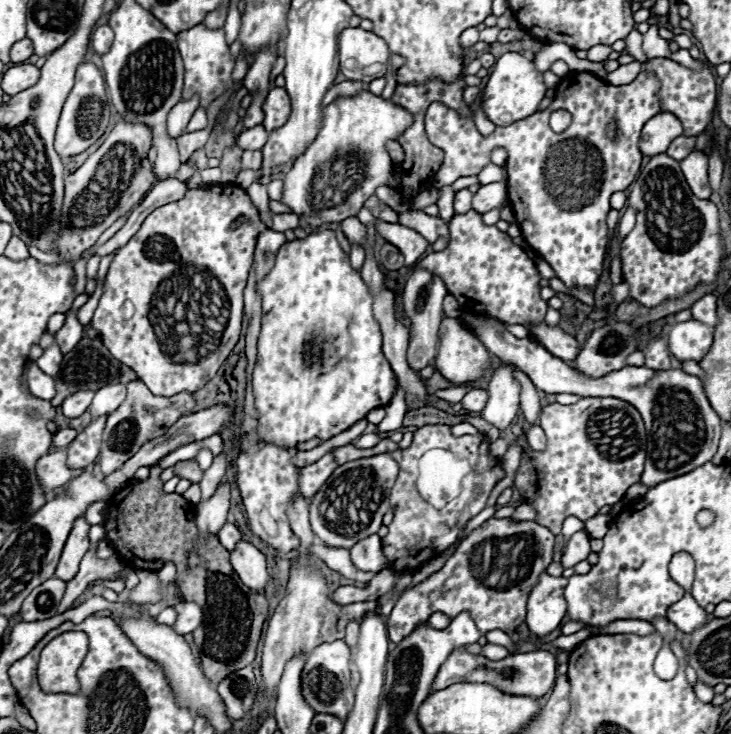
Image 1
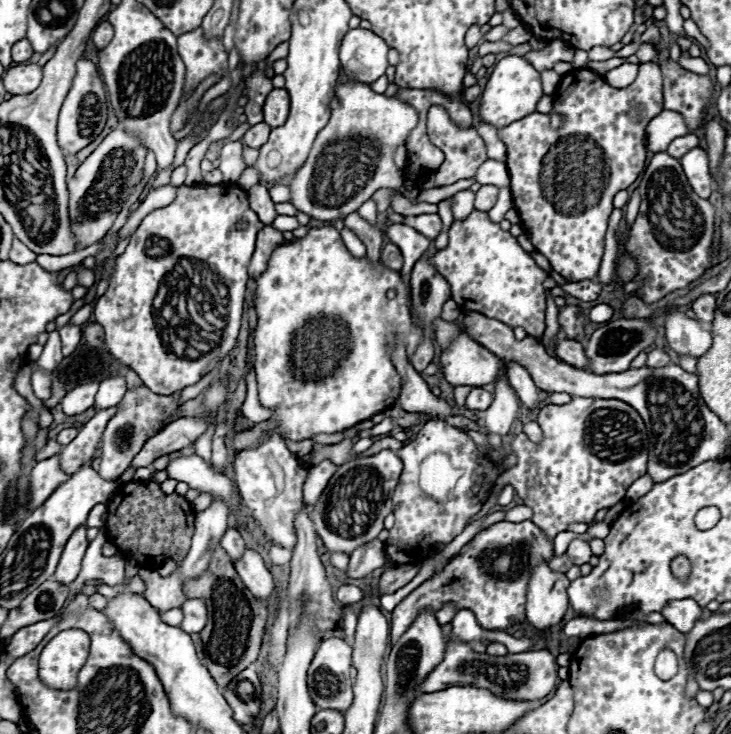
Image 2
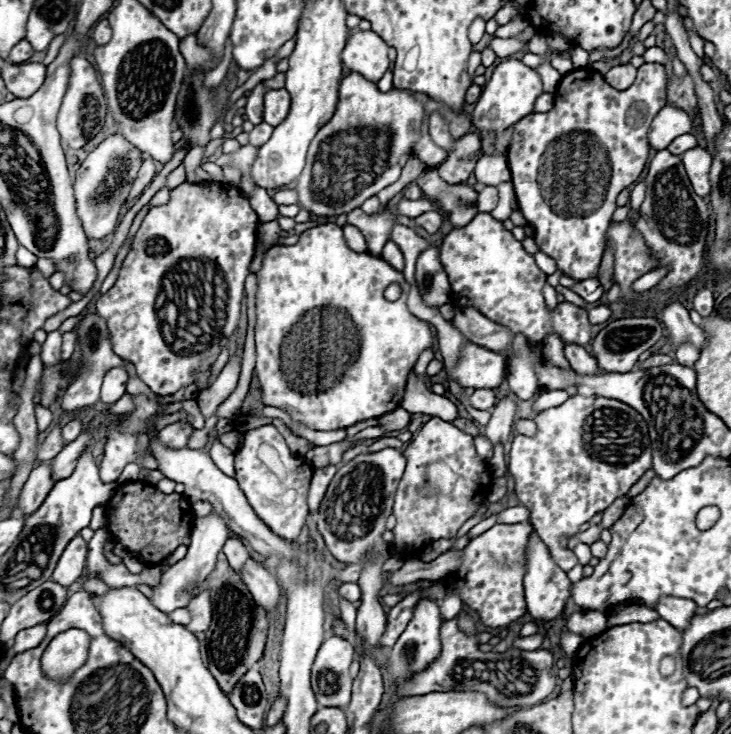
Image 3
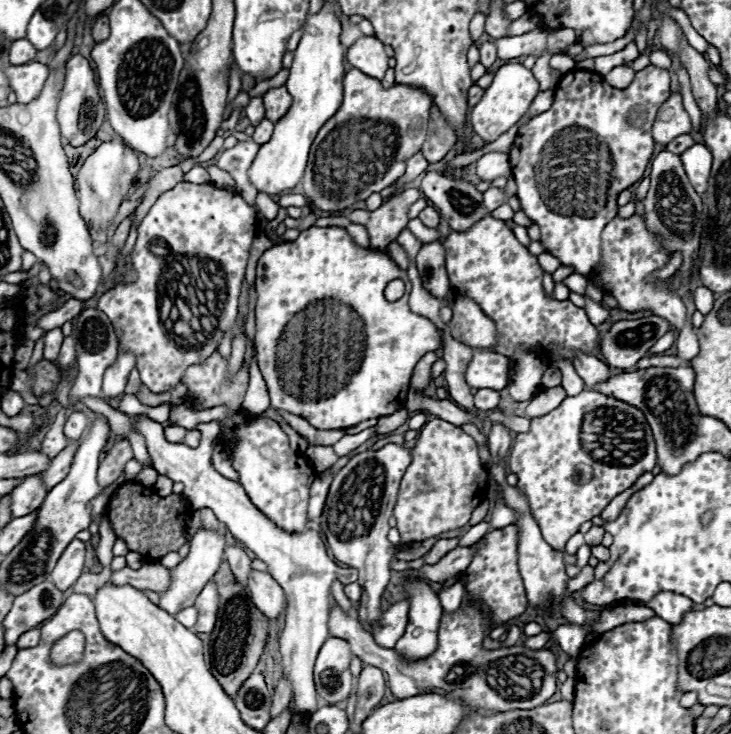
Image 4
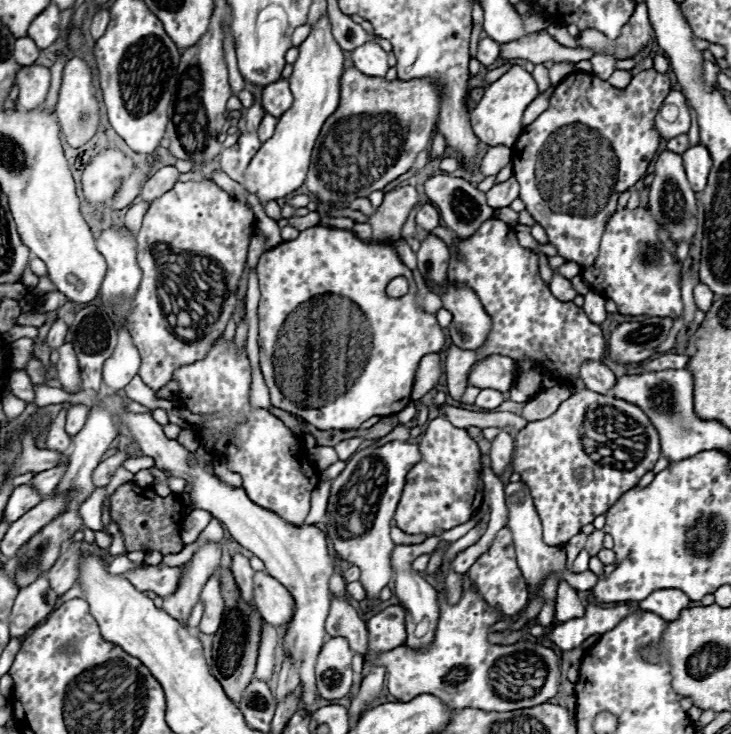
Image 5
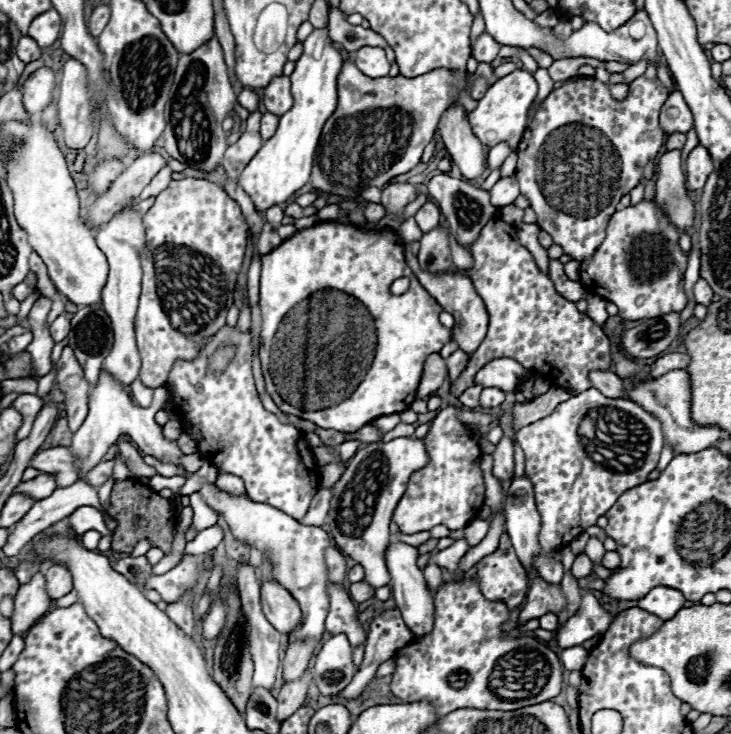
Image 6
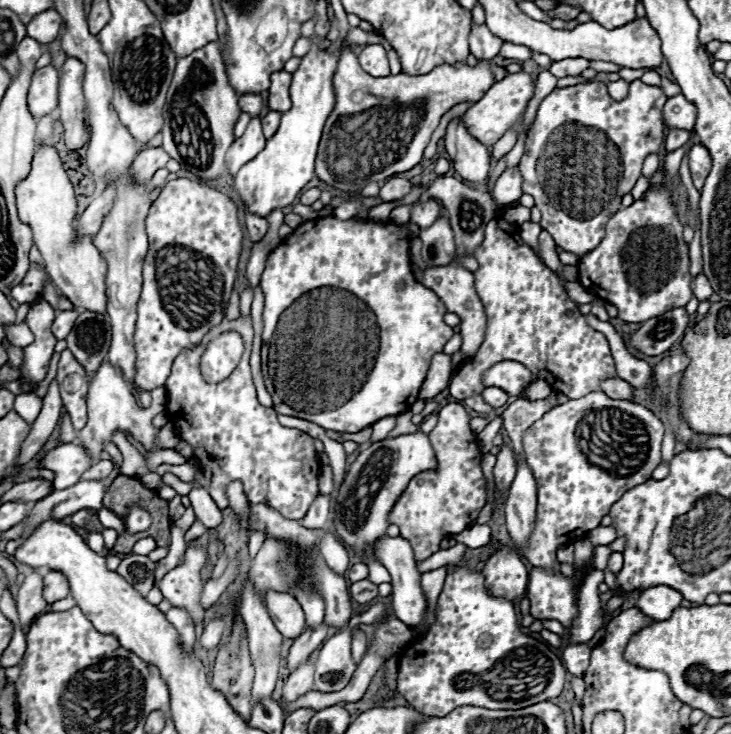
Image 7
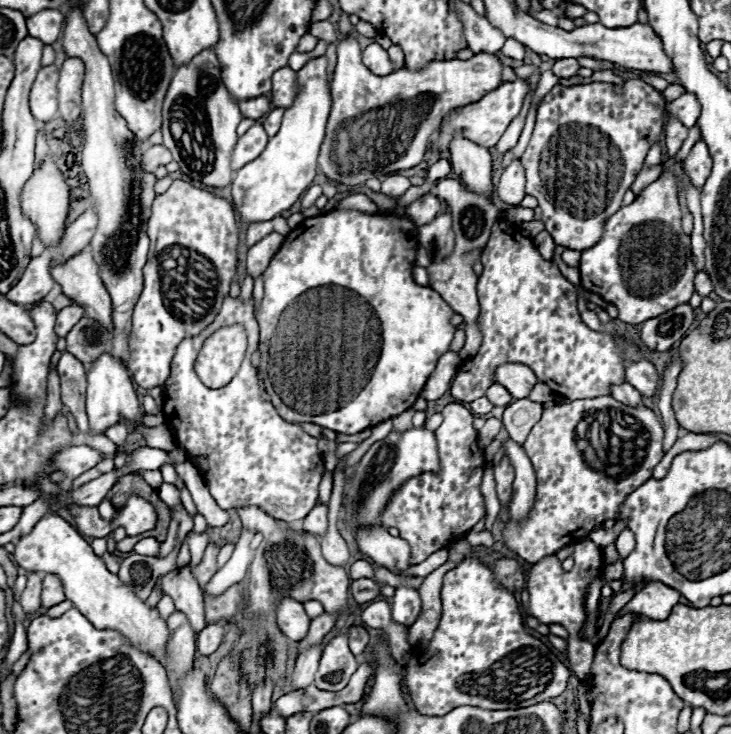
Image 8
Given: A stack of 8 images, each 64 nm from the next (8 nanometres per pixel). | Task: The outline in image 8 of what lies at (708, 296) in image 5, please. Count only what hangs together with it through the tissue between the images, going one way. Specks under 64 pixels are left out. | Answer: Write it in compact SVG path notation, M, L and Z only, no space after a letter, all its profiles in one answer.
M700 270L700 272L696 274L694 286L696 286L696 292L698 292L700 296L708 296L708 294L712 292L712 280L710 280L710 276L708 276L704 270Z

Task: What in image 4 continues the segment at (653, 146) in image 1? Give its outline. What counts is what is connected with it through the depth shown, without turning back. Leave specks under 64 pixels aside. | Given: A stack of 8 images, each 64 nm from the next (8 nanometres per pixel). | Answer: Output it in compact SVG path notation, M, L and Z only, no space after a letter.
M670 94L670 98L658 110L652 136L658 144L668 144L676 136L688 134L688 132L690 132L690 116L682 106L682 96Z

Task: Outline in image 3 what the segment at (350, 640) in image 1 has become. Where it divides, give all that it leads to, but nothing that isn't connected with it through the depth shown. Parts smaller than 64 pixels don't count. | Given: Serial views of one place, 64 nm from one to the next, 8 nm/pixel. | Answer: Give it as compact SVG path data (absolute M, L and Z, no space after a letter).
M340 596L340 612L342 612L340 616L346 622L346 626L354 626L354 622L356 622L356 608L354 608L352 602L344 600L342 596Z

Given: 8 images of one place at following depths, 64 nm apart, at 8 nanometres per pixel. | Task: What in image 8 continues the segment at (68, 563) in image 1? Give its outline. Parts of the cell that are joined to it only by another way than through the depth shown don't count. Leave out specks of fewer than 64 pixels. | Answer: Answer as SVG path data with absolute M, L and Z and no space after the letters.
M48 574L44 576L44 584L42 584L42 608L52 608L56 604L60 604L64 598L64 588L62 588L62 582Z

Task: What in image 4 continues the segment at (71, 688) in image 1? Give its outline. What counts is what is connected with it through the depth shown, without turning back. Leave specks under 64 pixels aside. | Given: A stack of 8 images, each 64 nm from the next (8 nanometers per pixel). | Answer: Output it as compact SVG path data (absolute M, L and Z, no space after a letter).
M70 632L52 646L50 660L62 666L68 662L78 662L82 652L84 652L84 636L80 632Z

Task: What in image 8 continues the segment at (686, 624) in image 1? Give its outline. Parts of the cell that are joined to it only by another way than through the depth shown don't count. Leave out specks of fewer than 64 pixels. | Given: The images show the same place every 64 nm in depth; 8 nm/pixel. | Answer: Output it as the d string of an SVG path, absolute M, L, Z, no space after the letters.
M646 582L640 592L634 594L634 598L616 614L616 618L626 614L642 614L652 620L664 620L668 618L674 604L678 604L680 594L672 590L670 586L662 582Z

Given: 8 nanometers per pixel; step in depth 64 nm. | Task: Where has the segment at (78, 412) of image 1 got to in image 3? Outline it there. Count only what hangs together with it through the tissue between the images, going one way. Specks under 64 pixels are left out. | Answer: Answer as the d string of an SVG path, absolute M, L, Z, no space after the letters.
M94 312L84 314L84 318L76 324L76 336L78 336L78 346L82 350L82 372L76 378L74 384L70 384L70 388L64 394L62 400L62 408L64 410L76 410L76 408L86 408L86 406L94 406L100 400L100 386L102 386L102 378L110 368L116 368L122 364L122 358L114 354L112 350L112 342L110 342L110 332L106 326L106 320Z

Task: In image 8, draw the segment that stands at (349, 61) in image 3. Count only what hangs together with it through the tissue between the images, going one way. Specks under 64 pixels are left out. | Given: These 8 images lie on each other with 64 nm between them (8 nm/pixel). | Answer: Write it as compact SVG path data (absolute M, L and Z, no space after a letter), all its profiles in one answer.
M370 44L364 52L362 52L362 62L366 64L368 70L372 70L374 74L390 74L394 70L392 60L388 58L388 52L380 46L380 44Z

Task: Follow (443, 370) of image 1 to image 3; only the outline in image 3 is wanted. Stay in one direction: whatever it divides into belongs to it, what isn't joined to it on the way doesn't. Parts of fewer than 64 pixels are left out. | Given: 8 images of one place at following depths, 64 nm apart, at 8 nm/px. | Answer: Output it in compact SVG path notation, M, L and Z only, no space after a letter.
M466 344L452 376L464 388L498 388L506 376L506 356Z

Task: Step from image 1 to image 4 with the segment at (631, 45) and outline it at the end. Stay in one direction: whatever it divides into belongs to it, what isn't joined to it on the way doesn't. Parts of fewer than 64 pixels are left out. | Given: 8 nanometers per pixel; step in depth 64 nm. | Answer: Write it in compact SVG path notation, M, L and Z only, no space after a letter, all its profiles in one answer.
M654 50L654 52L650 54L650 62L652 62L656 68L670 68L670 64L672 64L670 56L668 56L664 50Z

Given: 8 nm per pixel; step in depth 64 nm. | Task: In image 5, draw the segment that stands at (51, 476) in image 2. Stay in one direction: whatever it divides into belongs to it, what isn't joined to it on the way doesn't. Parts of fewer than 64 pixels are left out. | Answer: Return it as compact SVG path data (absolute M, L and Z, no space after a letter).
M26 484L18 486L18 488L12 492L12 496L10 496L8 504L6 504L4 520L12 524L16 518L20 518L22 514L26 514L32 506L36 506L36 502L40 502L40 498L42 498L42 496L36 494L30 486L26 486Z

